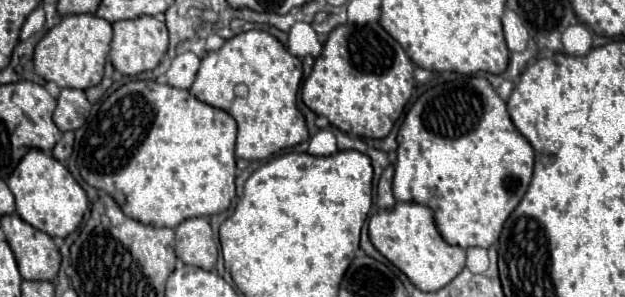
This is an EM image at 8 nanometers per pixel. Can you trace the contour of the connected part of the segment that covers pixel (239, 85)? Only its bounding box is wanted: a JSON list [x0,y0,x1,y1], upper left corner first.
[189,29,309,161]

